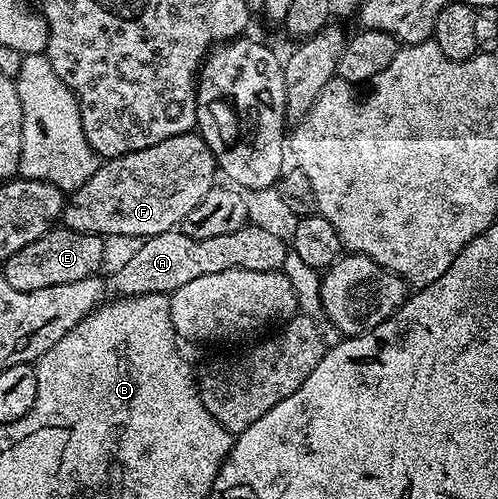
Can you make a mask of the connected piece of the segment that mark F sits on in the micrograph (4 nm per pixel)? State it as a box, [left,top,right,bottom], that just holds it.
[60,134,218,239]

